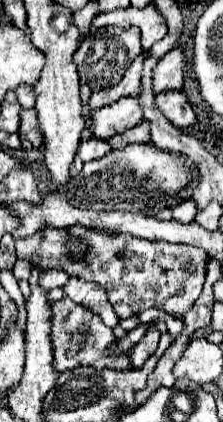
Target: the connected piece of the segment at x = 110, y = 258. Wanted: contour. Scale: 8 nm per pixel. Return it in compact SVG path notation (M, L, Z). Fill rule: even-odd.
M74 225L68 229L50 229L44 227L40 233L40 241L16 241L18 259L26 259L30 263L38 263L42 269L62 269L72 277L82 281L94 281L106 289L108 301L112 303L116 315L126 319L130 315L138 315L148 307L158 307L174 317L182 317L192 303L202 293L202 285L206 281L206 251L190 245L174 245L162 241L146 241L126 233L106 233L86 229L82 225Z

